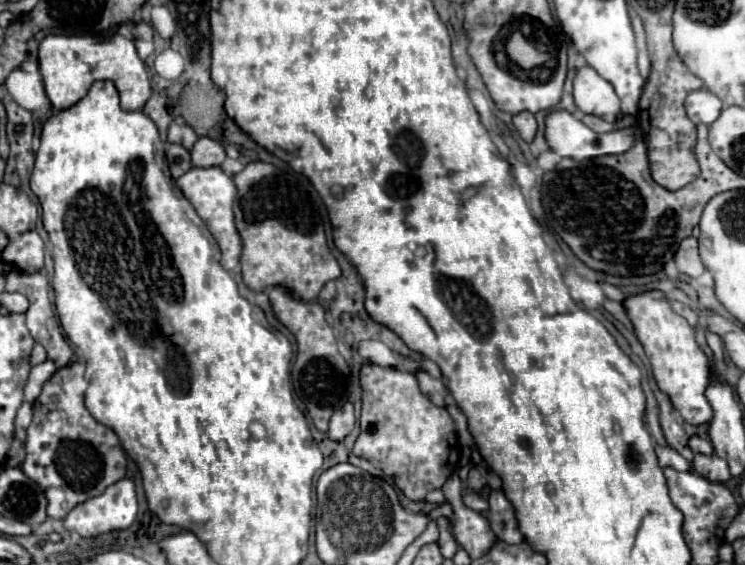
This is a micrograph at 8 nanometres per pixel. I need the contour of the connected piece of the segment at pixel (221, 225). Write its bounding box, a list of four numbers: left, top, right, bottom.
[177,167,243,271]

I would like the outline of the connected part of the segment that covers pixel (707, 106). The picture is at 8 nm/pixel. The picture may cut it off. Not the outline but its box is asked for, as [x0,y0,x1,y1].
[685,89,723,125]

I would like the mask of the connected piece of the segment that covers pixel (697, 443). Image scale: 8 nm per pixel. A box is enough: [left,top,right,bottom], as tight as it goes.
[689,435,713,455]

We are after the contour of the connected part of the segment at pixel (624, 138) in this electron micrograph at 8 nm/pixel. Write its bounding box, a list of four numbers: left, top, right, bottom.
[545,111,641,161]

